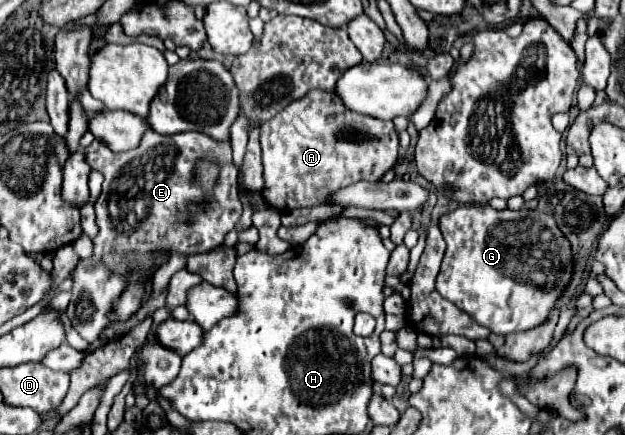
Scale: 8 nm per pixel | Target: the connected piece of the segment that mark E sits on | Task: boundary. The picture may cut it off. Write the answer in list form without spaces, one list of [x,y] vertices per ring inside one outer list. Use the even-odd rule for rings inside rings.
[[[147,131],[135,151],[115,155],[97,139],[85,149],[91,169],[105,177],[101,195],[95,201],[99,235],[93,239],[95,257],[91,261],[97,261],[107,251],[123,251],[137,257],[151,253],[151,249],[168,249],[183,255],[207,253],[221,245],[223,237],[235,227],[243,207],[235,187],[237,167],[231,157],[231,143],[213,141],[197,131],[171,135],[167,143],[173,147],[173,153],[165,153],[163,135]],[[197,161],[215,161],[221,167],[219,185],[209,197],[203,197],[193,185]]]

